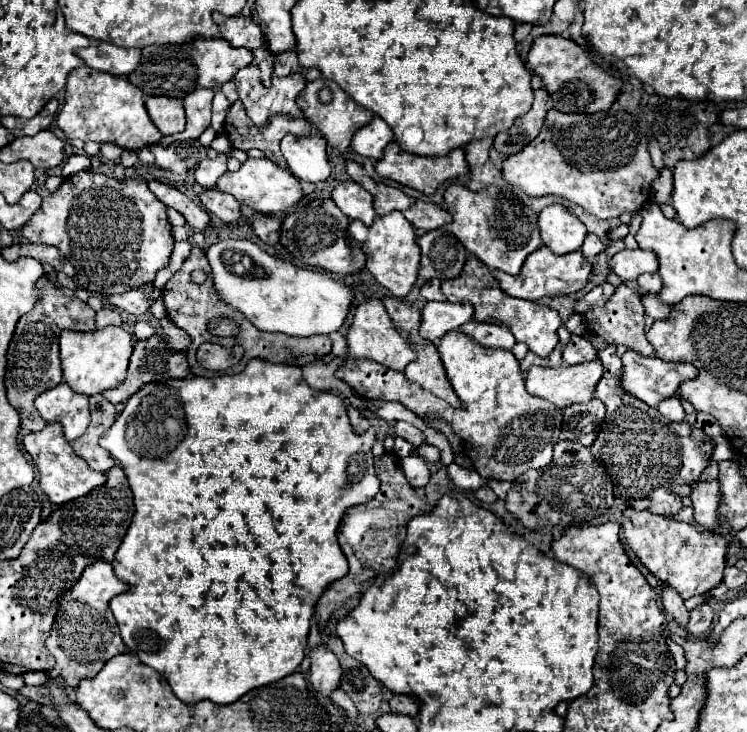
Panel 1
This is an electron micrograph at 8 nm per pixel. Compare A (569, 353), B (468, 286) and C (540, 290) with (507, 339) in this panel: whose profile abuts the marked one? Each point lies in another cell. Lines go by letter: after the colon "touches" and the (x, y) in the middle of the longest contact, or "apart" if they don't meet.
A: apart
B: touches (500, 324)
C: apart

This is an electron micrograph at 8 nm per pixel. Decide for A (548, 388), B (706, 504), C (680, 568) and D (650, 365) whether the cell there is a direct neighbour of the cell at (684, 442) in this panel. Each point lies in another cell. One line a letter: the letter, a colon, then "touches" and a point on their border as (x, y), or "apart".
A: touches (600, 377)
B: touches (695, 520)
C: touches (665, 516)
D: touches (634, 395)

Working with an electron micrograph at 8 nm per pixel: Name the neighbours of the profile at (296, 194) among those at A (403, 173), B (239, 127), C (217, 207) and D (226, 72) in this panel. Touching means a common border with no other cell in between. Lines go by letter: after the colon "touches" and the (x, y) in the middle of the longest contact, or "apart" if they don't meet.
A: apart
B: touches (275, 162)
C: touches (230, 194)
D: apart

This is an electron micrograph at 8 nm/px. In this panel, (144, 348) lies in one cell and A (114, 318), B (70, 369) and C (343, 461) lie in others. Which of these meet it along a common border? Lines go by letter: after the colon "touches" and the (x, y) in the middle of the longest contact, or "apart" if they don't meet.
A: apart
B: touches (126, 371)
C: touches (158, 382)

